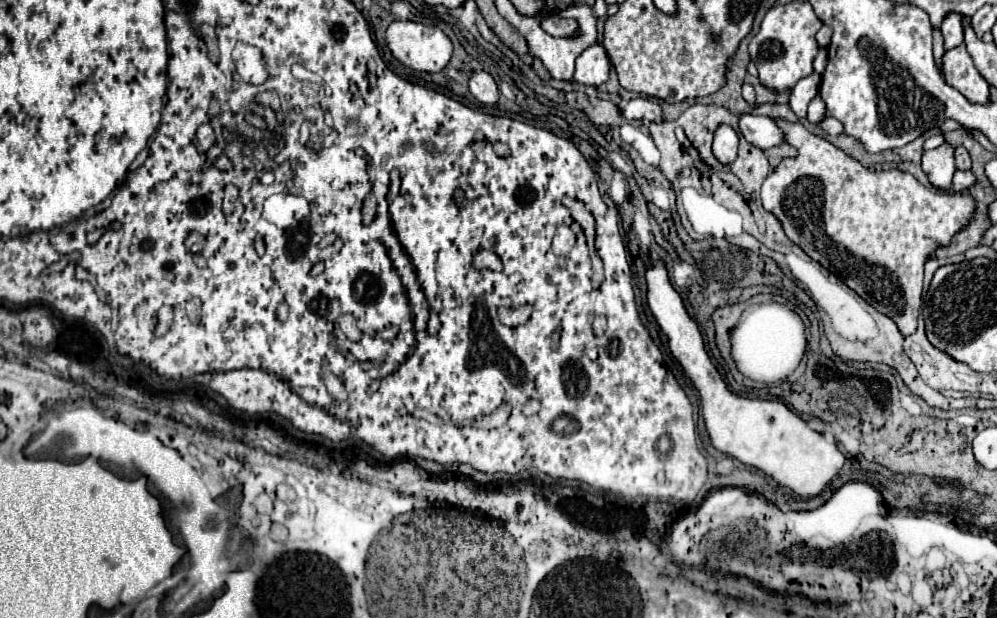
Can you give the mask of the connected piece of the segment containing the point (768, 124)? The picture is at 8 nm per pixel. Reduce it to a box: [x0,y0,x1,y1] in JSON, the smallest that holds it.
[739,113,785,149]

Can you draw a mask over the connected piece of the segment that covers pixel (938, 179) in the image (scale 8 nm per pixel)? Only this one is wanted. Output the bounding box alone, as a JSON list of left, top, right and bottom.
[921,143,956,191]

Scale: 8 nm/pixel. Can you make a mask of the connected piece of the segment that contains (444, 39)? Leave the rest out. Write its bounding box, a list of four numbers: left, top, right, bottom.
[387,21,453,73]

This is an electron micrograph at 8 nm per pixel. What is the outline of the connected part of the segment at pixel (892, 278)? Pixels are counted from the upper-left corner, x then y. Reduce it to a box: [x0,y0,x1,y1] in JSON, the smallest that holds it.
[761,119,975,335]

